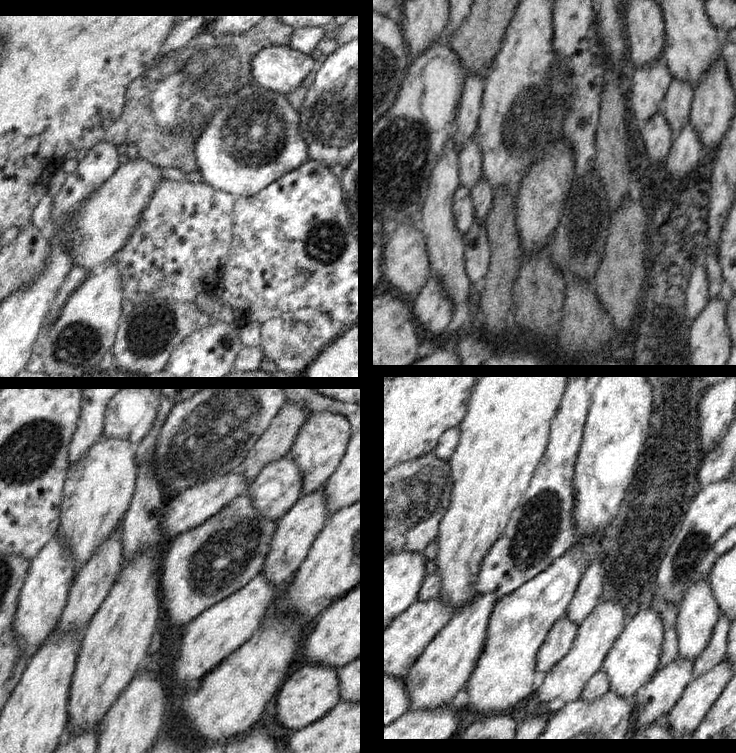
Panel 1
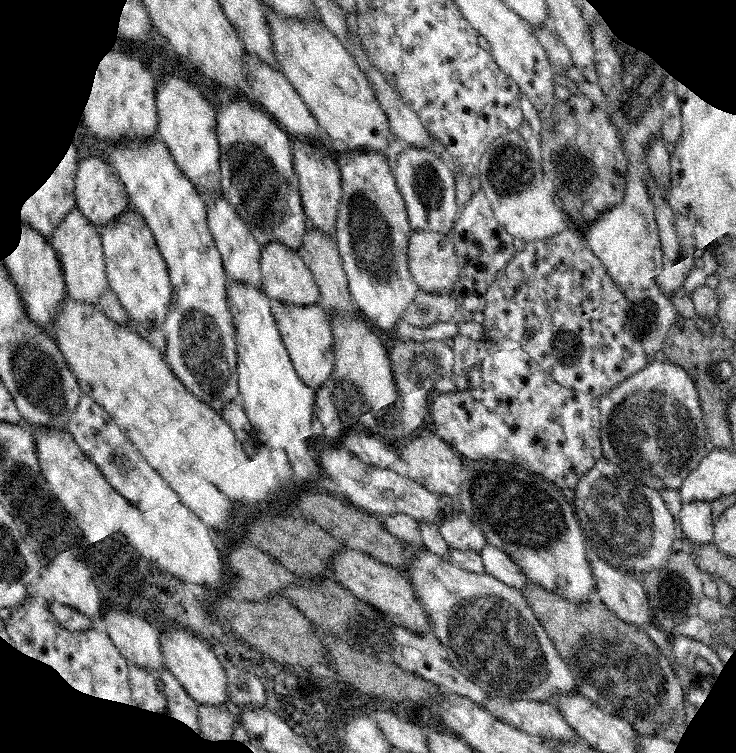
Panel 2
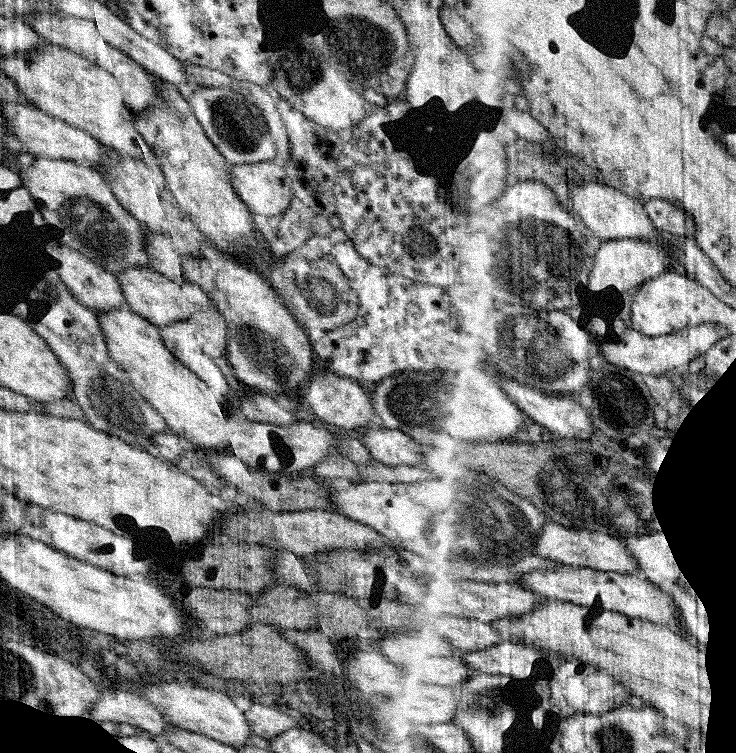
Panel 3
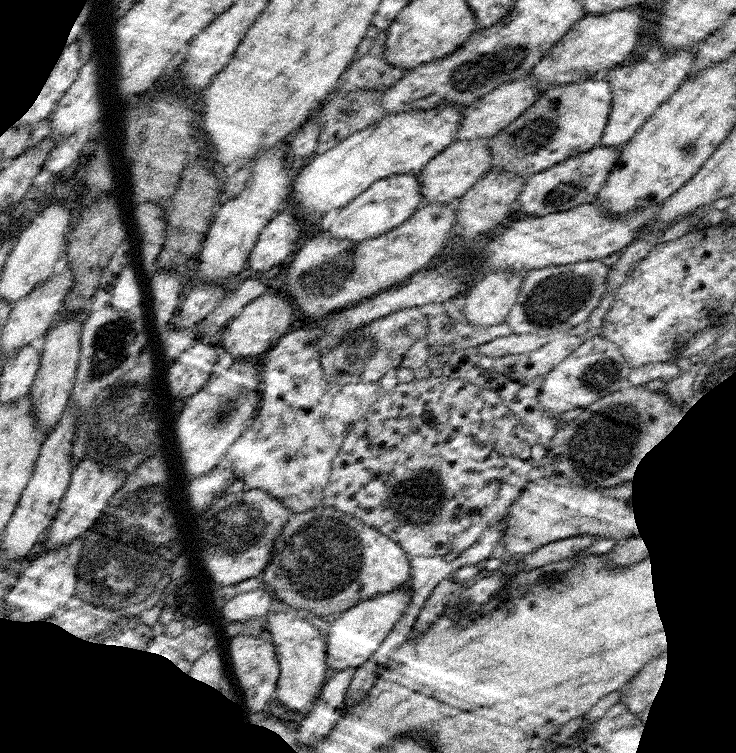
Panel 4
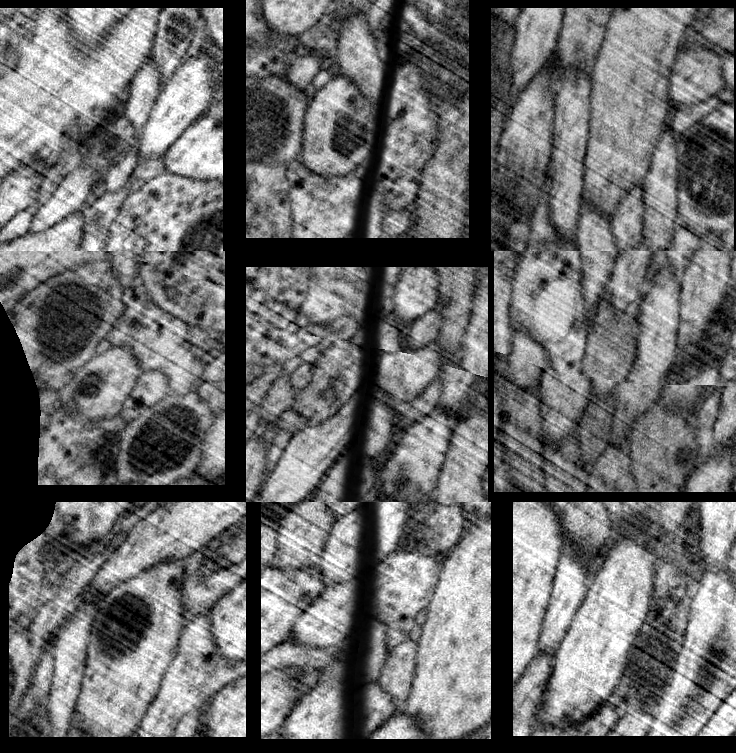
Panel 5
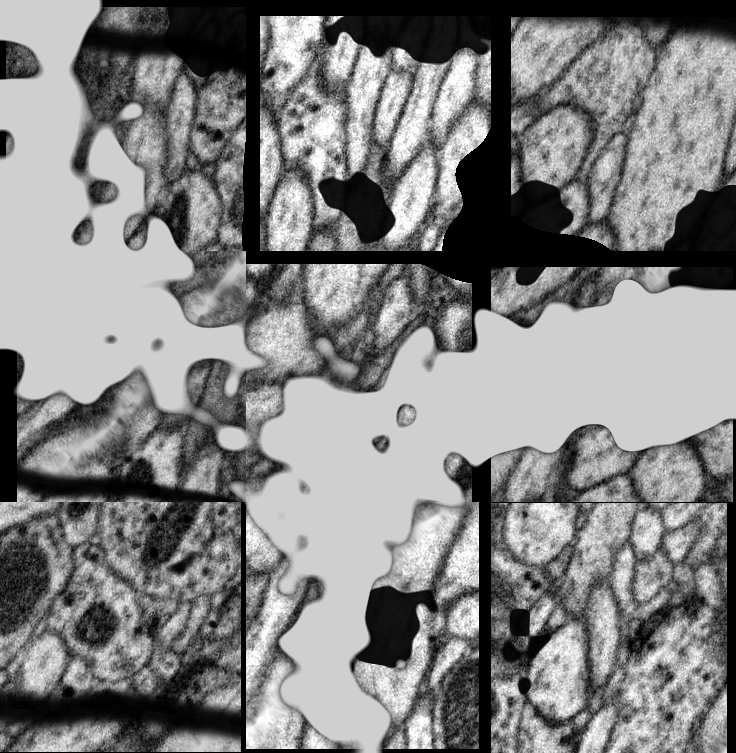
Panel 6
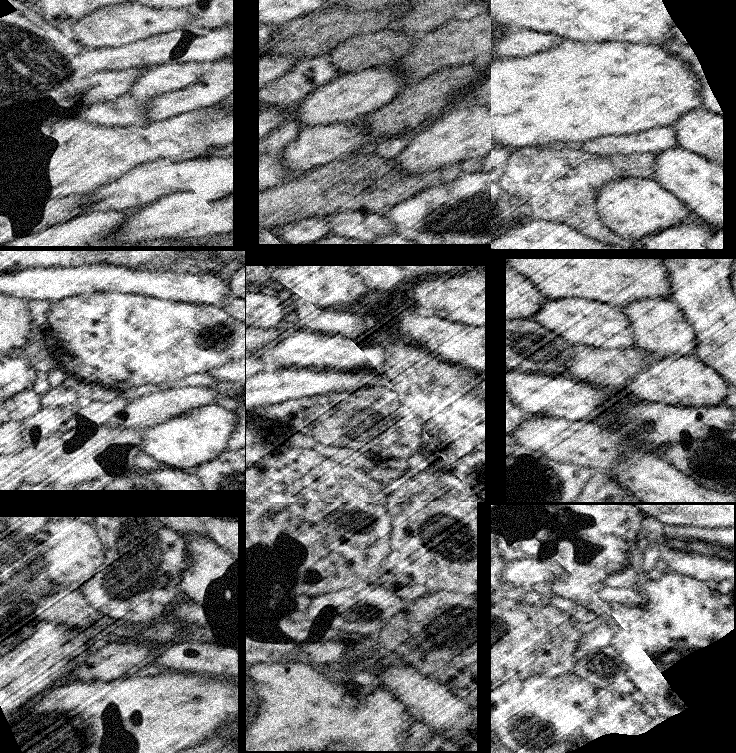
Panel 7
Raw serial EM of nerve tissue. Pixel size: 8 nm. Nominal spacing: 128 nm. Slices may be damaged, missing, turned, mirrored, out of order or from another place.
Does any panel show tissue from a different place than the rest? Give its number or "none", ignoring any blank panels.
none

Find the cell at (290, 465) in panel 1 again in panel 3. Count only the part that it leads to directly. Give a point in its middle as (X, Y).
(159, 301)

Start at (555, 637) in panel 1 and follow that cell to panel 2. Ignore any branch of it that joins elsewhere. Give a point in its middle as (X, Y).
(0, 406)

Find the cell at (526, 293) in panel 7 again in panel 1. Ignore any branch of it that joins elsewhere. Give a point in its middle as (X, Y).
(323, 439)

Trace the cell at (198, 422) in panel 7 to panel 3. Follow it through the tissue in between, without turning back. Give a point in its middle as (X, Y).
(544, 351)

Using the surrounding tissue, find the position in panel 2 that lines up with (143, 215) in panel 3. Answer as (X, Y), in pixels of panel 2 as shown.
(305, 184)

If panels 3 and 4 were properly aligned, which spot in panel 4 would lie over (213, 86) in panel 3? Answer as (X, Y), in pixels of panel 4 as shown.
(596, 291)

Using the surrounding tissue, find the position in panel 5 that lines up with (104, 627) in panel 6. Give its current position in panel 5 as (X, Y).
(163, 352)

